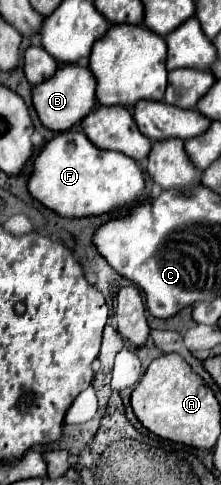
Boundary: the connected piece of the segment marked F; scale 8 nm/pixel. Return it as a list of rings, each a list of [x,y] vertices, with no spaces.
[[[68,130],[54,136],[40,150],[34,160],[34,172],[30,176],[28,190],[46,208],[66,218],[110,214],[148,198],[144,172],[136,160],[120,152],[98,150],[86,138],[86,134],[78,130]]]

